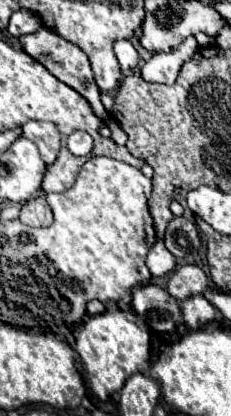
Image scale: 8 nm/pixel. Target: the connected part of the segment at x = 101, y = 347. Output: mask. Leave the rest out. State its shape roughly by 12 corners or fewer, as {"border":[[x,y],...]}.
{"border":[[135,312],[89,316],[74,335],[101,400],[149,360]]}

